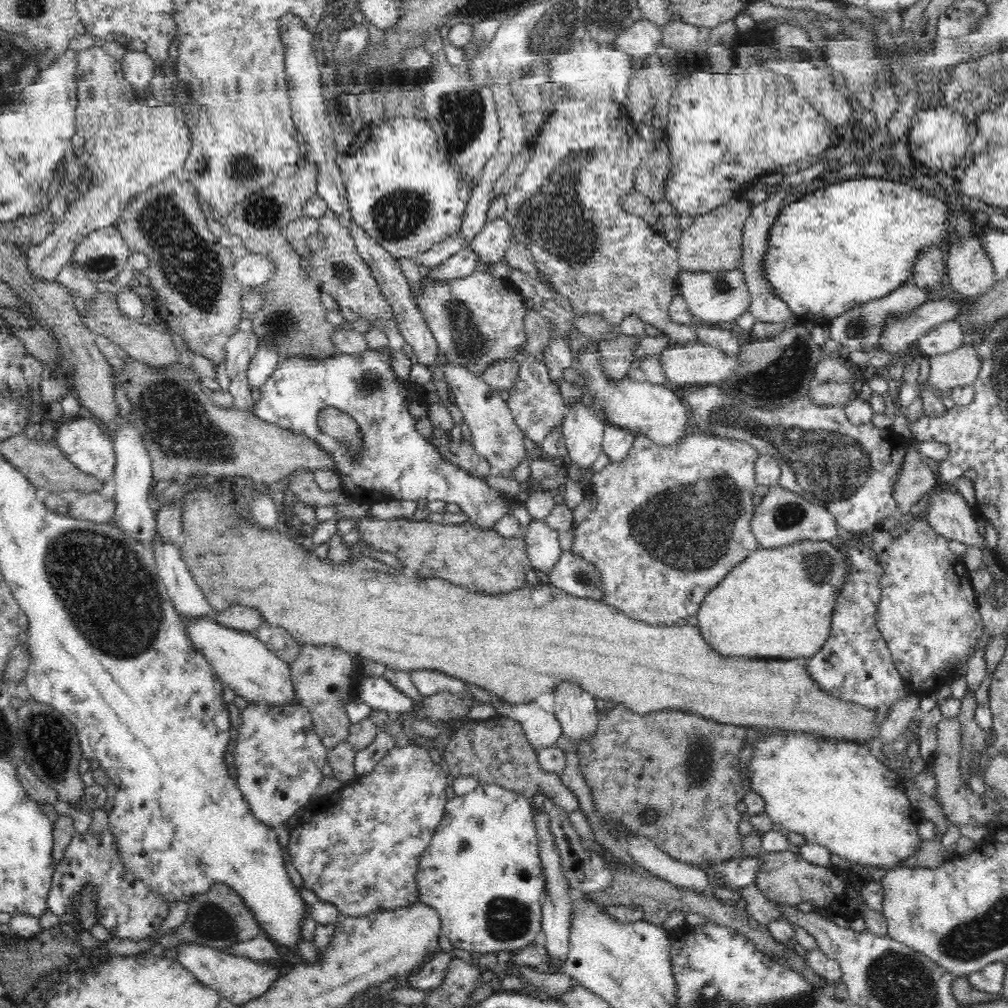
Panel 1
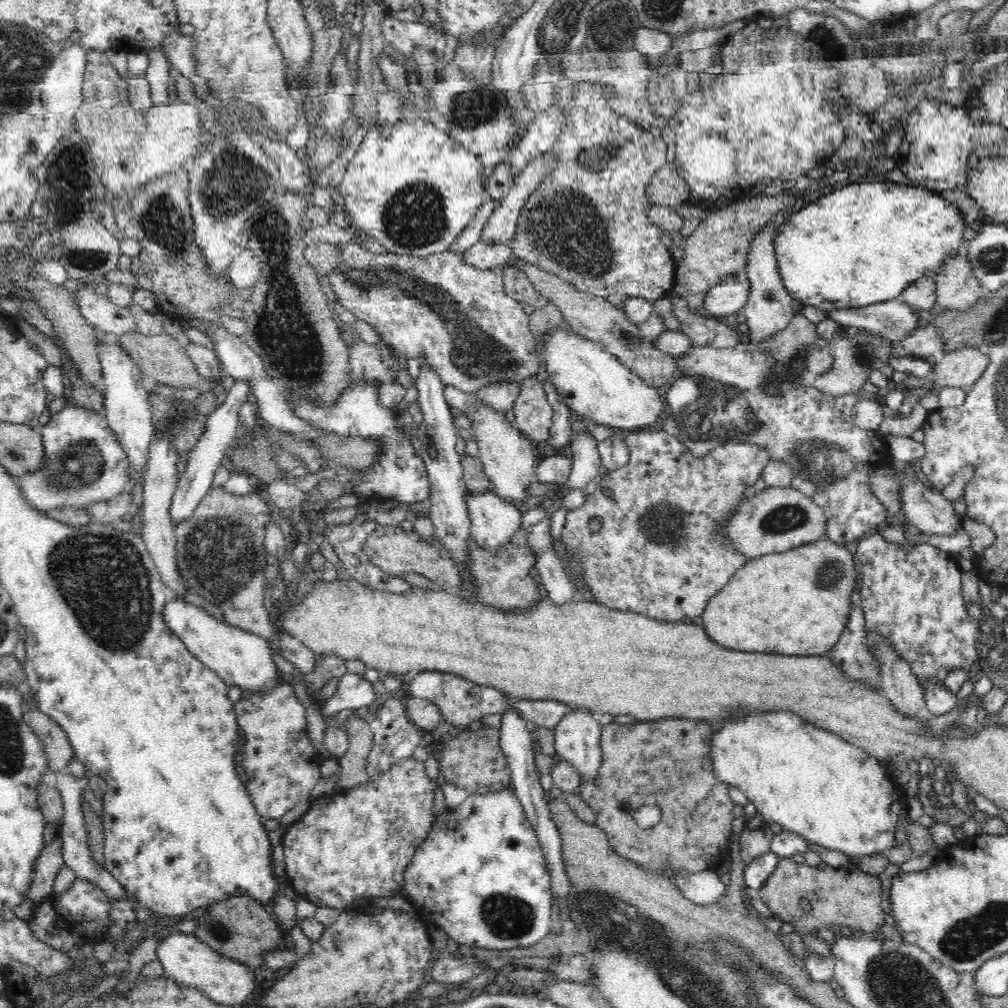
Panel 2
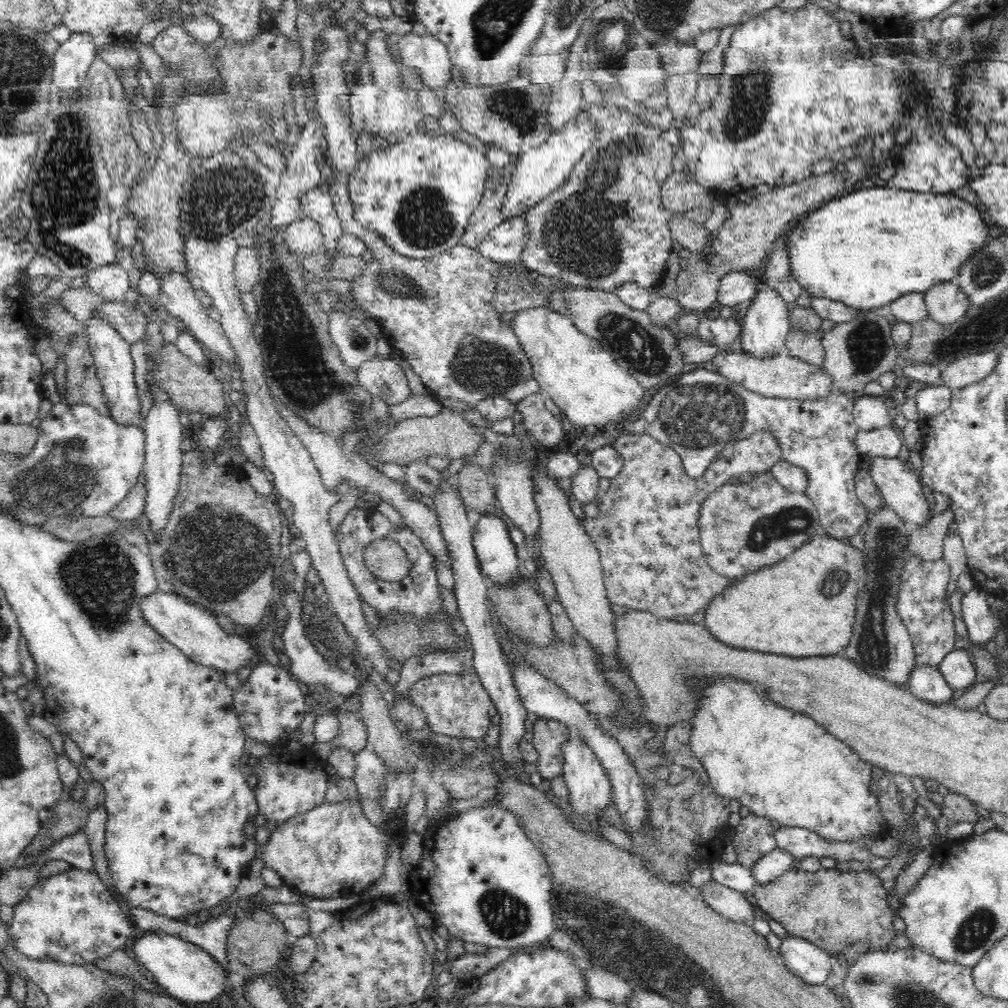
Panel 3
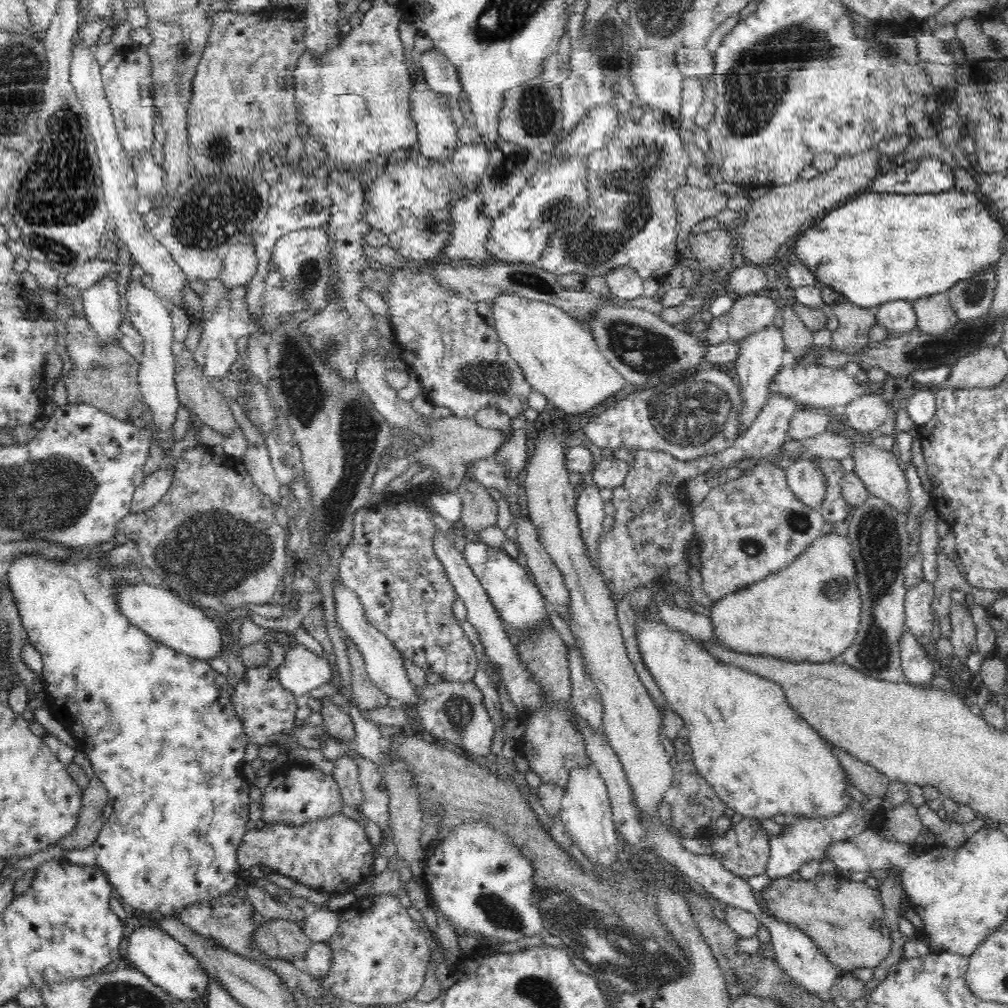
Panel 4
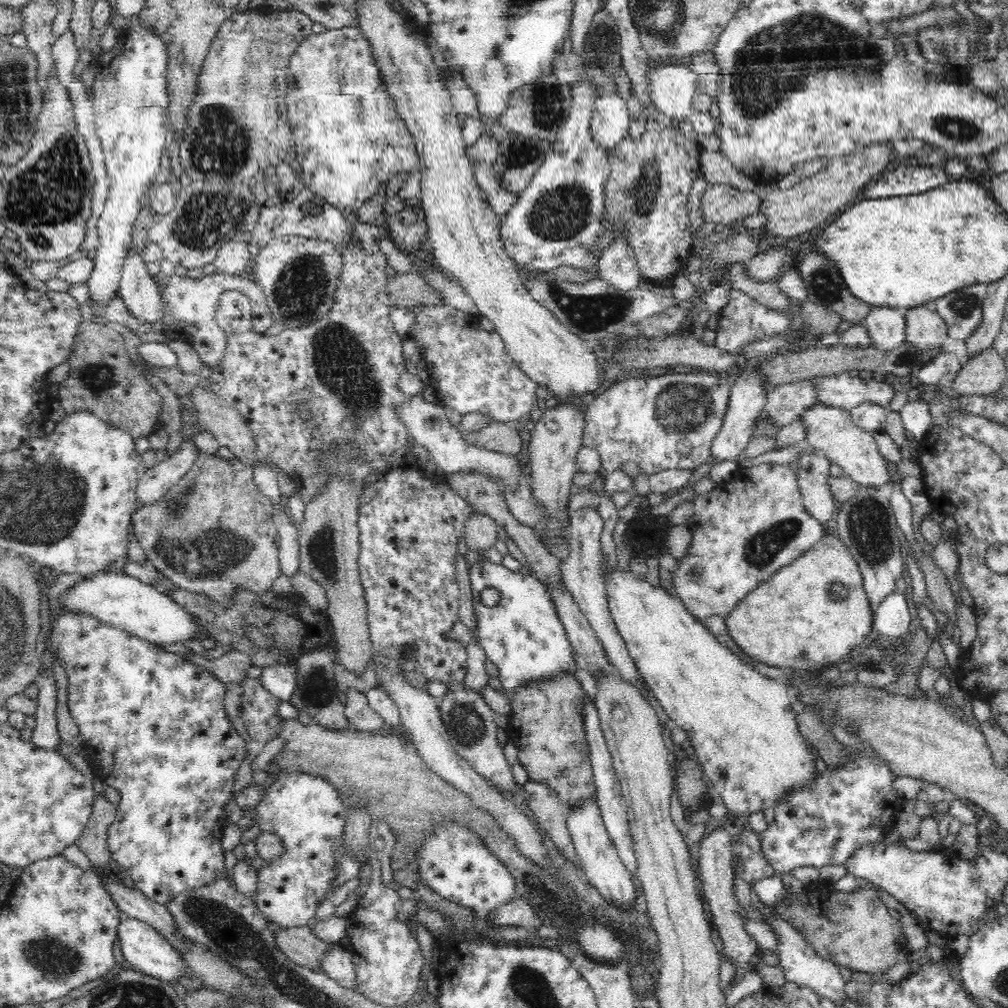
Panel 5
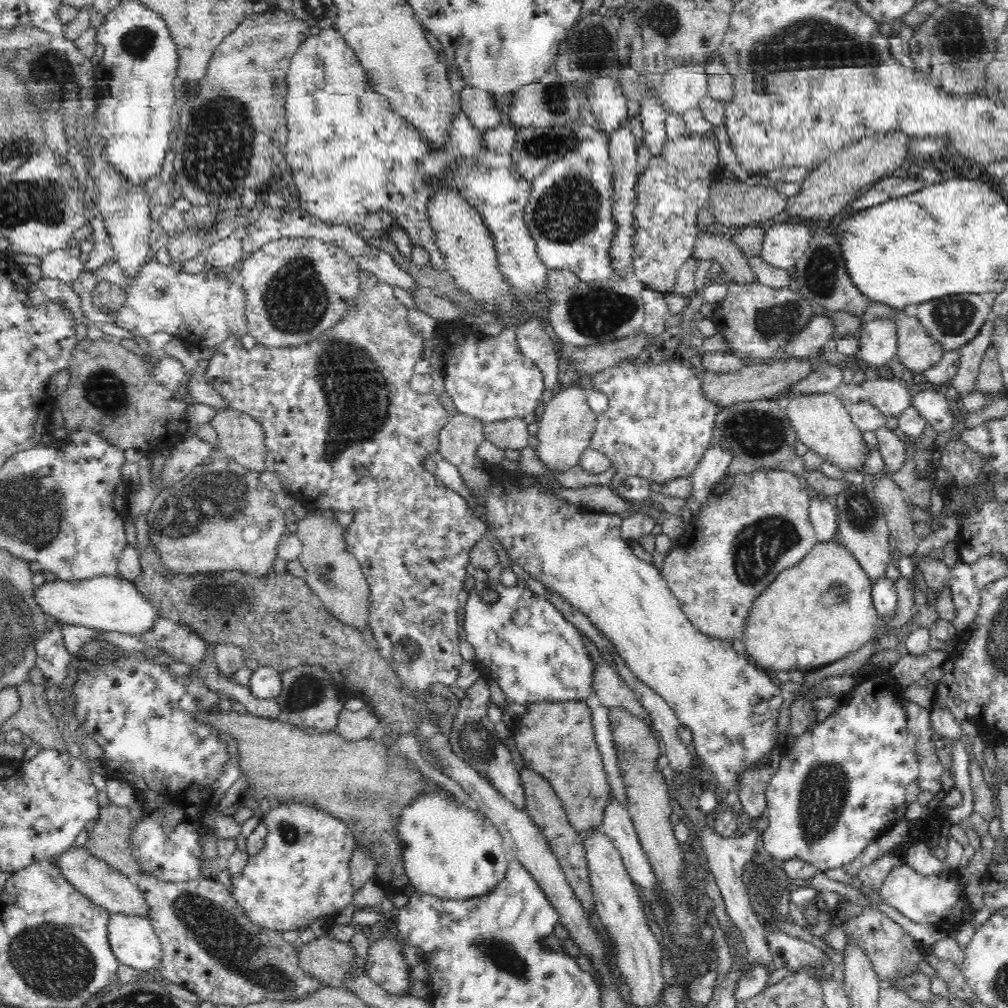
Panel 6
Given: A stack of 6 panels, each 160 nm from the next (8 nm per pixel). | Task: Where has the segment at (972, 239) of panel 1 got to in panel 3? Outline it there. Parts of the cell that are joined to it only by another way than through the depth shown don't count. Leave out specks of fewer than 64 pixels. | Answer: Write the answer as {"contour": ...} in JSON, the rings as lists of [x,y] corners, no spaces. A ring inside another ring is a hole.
{"contour":[[[955,281],[944,282],[927,290],[924,293],[924,305],[928,311],[927,318],[939,325],[958,322],[969,309],[966,294],[958,289]]]}

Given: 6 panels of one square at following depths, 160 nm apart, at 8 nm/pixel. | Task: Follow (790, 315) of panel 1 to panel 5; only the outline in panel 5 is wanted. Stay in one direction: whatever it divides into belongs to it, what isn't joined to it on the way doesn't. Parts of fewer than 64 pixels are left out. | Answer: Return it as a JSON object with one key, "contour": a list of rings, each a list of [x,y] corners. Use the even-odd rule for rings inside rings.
{"contour":[[[753,363],[746,366],[739,373],[735,385],[731,388],[722,428],[710,444],[710,458],[714,462],[737,461],[741,452],[749,445],[752,439],[752,430],[754,430],[756,418],[764,412],[762,406],[764,406],[764,395],[767,393],[768,388],[764,387],[764,383],[760,381],[760,375],[752,371],[754,367]]]}

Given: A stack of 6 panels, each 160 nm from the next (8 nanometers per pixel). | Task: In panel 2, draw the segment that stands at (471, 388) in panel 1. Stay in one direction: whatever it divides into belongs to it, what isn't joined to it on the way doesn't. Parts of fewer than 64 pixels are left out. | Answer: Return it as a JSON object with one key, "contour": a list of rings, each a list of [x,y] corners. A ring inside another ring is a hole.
{"contour":[[[480,403],[477,411],[469,416],[473,422],[473,434],[479,448],[478,457],[483,462],[486,476],[494,485],[493,493],[502,500],[514,504],[527,501],[532,495],[529,487],[536,479],[535,470],[538,462],[534,462],[534,448],[531,439],[524,436],[519,429],[510,425],[505,413],[496,412]]]}

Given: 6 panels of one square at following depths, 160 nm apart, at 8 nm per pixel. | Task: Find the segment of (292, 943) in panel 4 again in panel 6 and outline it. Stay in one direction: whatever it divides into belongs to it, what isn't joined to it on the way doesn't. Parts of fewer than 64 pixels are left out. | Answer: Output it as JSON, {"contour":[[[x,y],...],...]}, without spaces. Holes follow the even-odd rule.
{"contour":[[[323,933],[307,944],[298,943],[296,946],[300,958],[300,967],[310,976],[331,987],[343,986],[343,980],[350,974],[356,958],[356,951],[350,943],[340,942],[332,935],[328,936],[328,934]]]}

